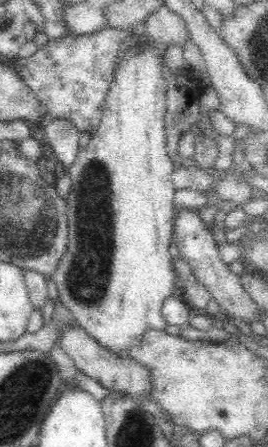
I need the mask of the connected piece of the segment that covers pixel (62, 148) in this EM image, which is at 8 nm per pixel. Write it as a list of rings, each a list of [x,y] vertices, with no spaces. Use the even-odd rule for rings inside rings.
[[[55,119],[44,126],[45,142],[51,146],[53,155],[57,160],[61,161],[63,166],[69,168],[77,154],[81,152],[79,148],[80,132],[75,129],[73,123],[65,121],[65,119]]]

